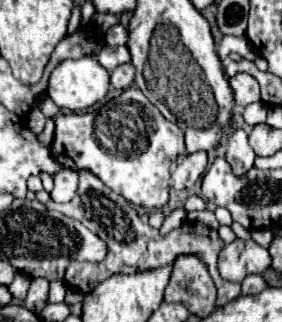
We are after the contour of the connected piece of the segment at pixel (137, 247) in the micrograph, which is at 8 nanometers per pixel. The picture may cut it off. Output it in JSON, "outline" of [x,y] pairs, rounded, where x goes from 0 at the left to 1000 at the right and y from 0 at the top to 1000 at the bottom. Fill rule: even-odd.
{"outline":[[[277,534],[284,540],[284,565],[277,565],[277,596],[270,609],[234,627],[234,634],[199,634],[184,621],[170,621],[163,646],[177,652],[206,652],[220,658],[227,671],[248,671],[248,677],[270,677],[284,683],[312,714],[326,714],[333,727],[348,727],[376,758],[383,758],[383,795],[333,820],[333,814],[277,814],[277,807],[255,807],[241,839],[234,839],[234,857],[227,870],[262,888],[270,901],[312,913],[326,907],[362,870],[390,863],[397,851],[454,851],[461,839],[546,839],[546,832],[574,832],[589,820],[603,820],[631,789],[660,789],[660,783],[681,783],[695,776],[695,789],[709,789],[709,801],[723,801],[723,814],[738,820],[738,839],[752,851],[752,870],[773,894],[773,925],[766,925],[766,950],[794,950],[809,944],[816,932],[844,925],[851,919],[851,882],[830,882],[830,876],[801,876],[780,863],[773,851],[773,832],[766,832],[766,807],[773,807],[773,789],[794,764],[794,752],[780,745],[773,720],[723,702],[723,696],[681,696],[681,689],[652,689],[638,708],[610,714],[596,733],[567,733],[560,714],[546,714],[539,702],[525,696],[504,696],[482,652],[411,596],[383,590],[355,553],[340,553],[326,534]]]}

